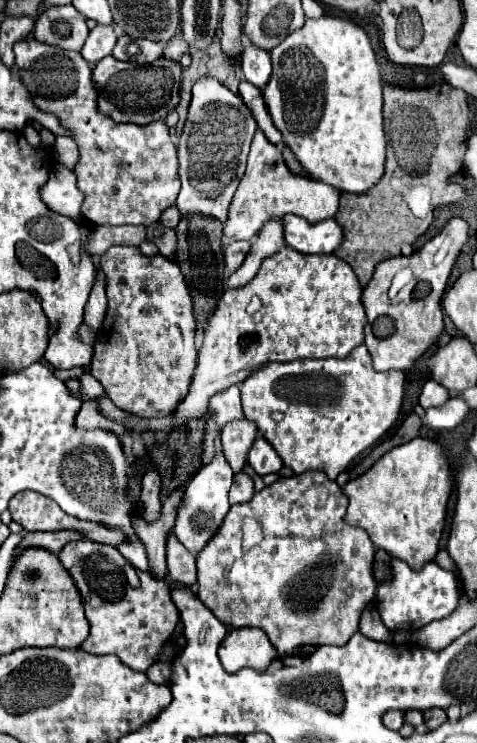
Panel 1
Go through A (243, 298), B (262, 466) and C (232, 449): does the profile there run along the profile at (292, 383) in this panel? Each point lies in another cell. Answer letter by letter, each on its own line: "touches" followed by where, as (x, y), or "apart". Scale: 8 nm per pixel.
A: touches (299, 358)
B: touches (273, 448)
C: touches (254, 423)

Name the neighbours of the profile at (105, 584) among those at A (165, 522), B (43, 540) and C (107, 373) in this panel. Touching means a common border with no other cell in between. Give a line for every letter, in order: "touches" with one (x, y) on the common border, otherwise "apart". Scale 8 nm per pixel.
A: touches (157, 577)
B: touches (67, 543)
C: apart

